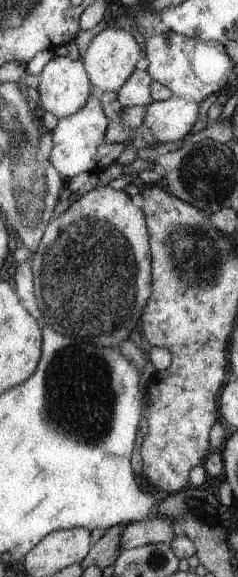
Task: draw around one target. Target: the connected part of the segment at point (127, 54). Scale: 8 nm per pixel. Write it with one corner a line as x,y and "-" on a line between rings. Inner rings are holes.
110,26
92,38
86,54
80,59
87,65
92,86
96,86
99,93
106,92
106,90
117,93
135,72
134,64
138,62
138,58
140,58
140,46
134,40
134,36
130,32
124,32
124,29

